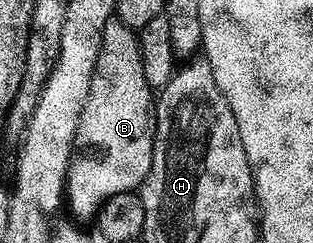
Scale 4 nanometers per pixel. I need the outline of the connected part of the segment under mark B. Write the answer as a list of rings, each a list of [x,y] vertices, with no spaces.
[[[112,19],[102,33],[88,103],[74,140],[76,156],[67,177],[68,209],[70,205],[76,216],[93,218],[112,195],[129,193],[141,186],[152,167],[155,104],[155,94],[148,79],[144,79],[138,33],[123,21]]]

